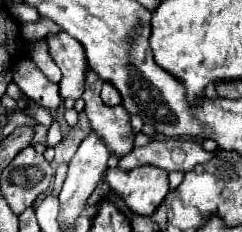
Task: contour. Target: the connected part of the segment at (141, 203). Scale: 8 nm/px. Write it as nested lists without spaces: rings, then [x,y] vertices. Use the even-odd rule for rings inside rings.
[[[119,167],[107,169],[105,181],[133,215],[153,215],[169,191],[167,173],[159,167],[137,167],[131,171]]]

